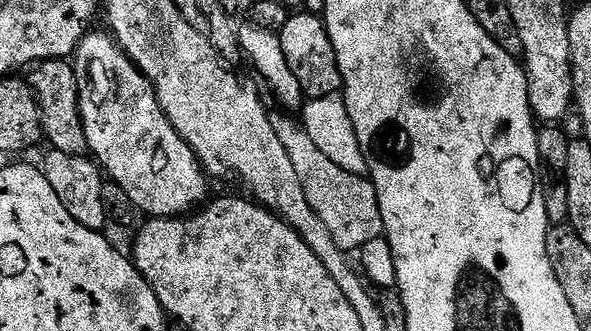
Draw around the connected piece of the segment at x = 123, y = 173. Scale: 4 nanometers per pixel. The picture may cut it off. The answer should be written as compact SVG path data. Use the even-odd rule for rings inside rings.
M93 31L82 38L74 53L78 75L81 120L89 153L103 168L107 177L123 188L135 209L148 218L183 217L207 201L210 184L201 162L190 145L179 135L162 110L154 87L141 70L127 57L111 35Z

